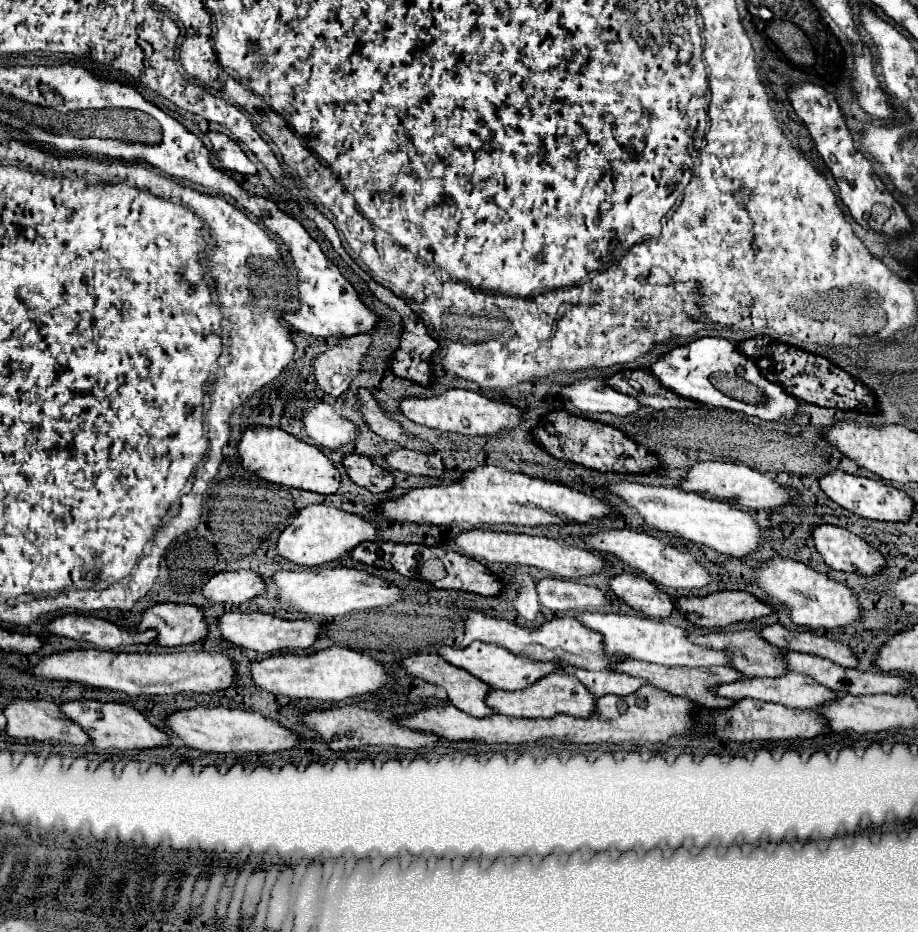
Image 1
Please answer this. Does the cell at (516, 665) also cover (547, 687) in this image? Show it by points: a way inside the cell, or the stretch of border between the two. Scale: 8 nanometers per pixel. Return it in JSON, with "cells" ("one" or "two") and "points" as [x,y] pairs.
{"cells":"two","points":[[493,689],[501,691],[525,690],[532,686],[532,684],[539,682],[542,678],[563,671]]}

